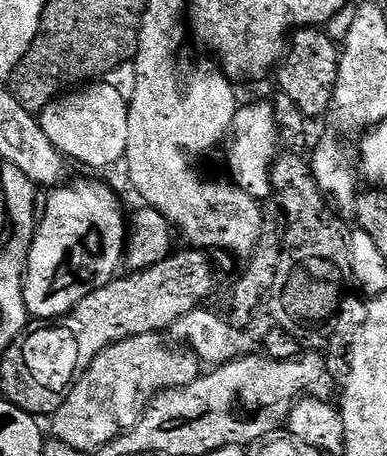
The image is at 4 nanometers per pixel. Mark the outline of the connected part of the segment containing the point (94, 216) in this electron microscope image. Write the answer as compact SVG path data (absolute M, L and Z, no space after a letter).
M79 181L60 188L59 193L47 206L42 206L39 230L31 241L31 250L26 250L27 273L23 279L24 303L27 312L35 319L54 319L64 317L71 312L85 295L100 284L99 272L103 269L103 237L99 233L126 234L129 228L128 218L123 218L123 209L119 206L119 197L107 185L98 185L95 181Z

